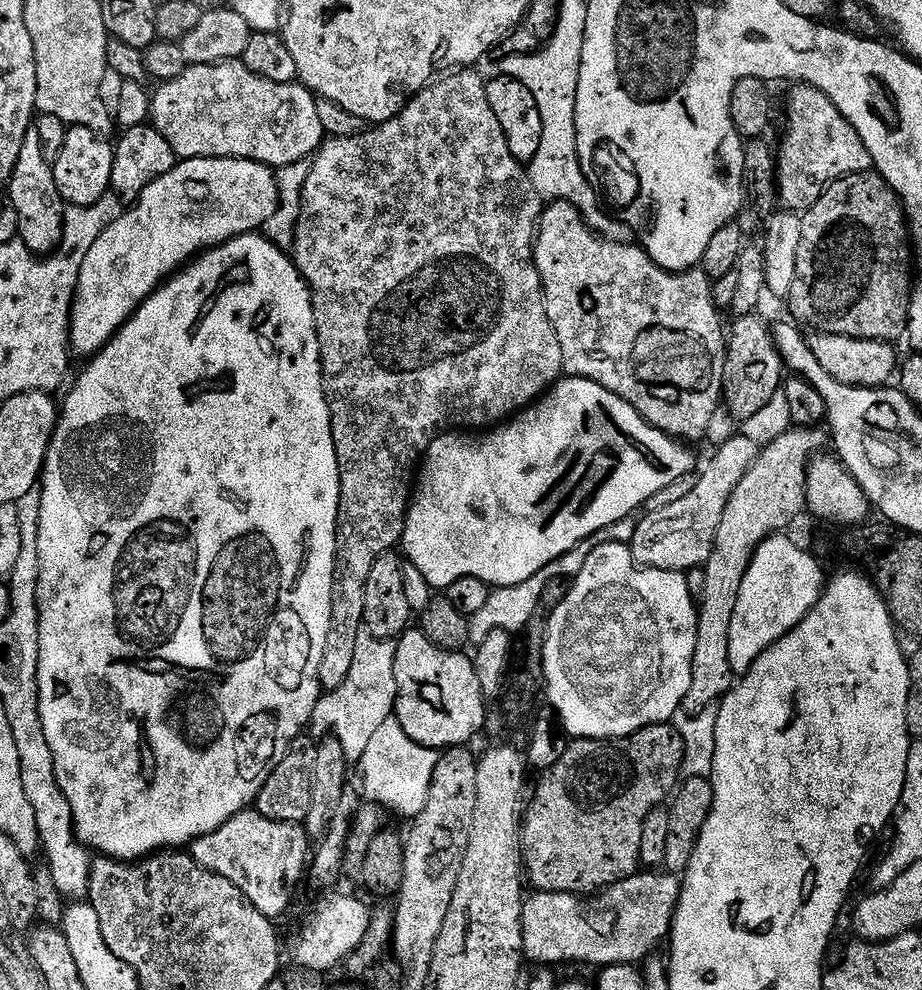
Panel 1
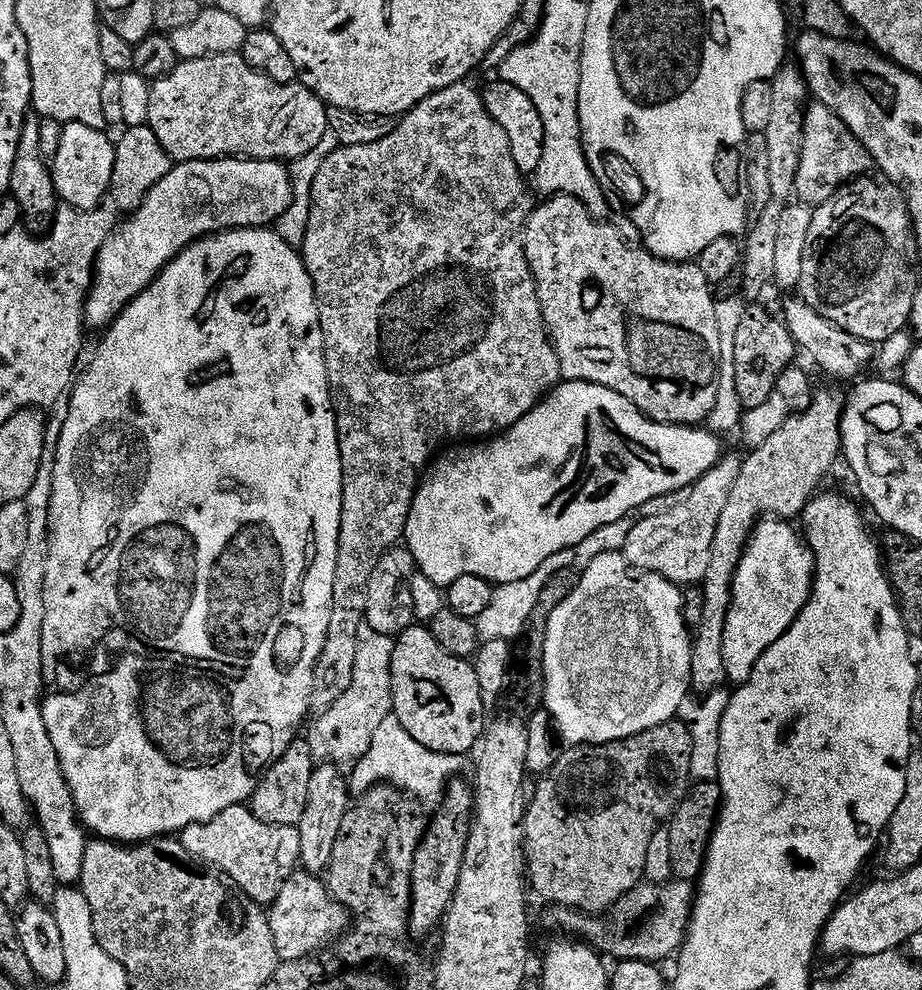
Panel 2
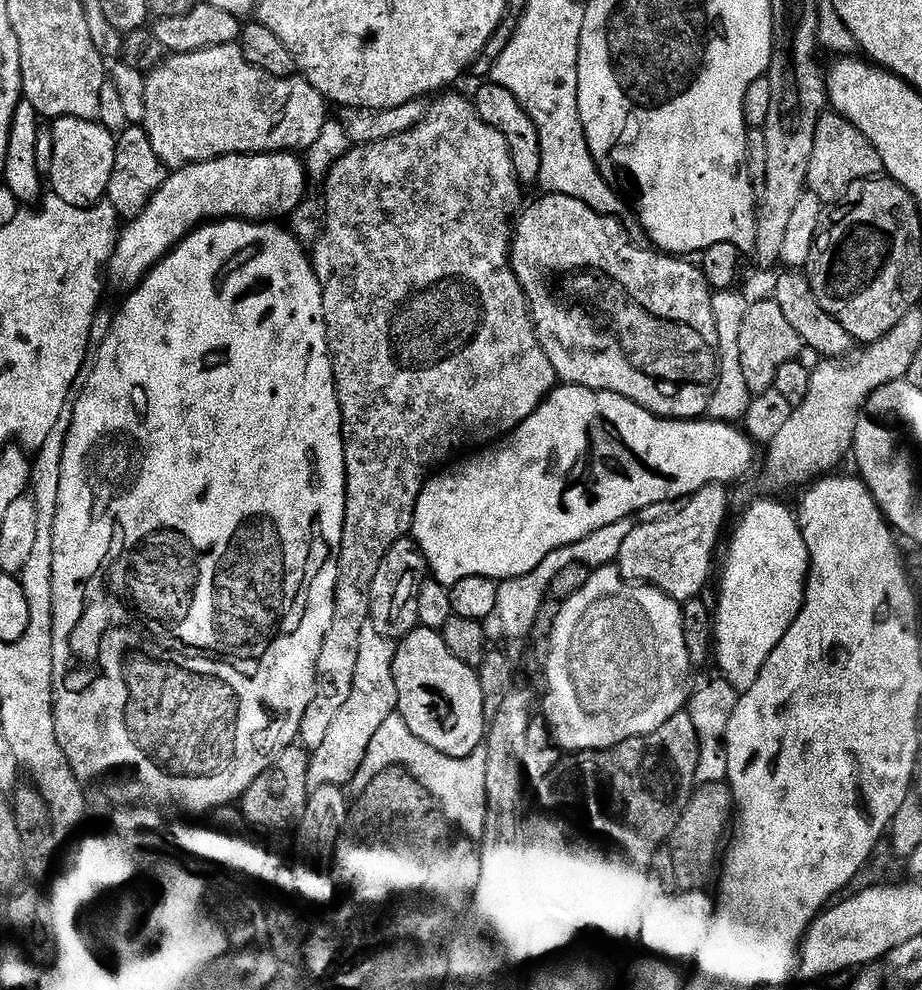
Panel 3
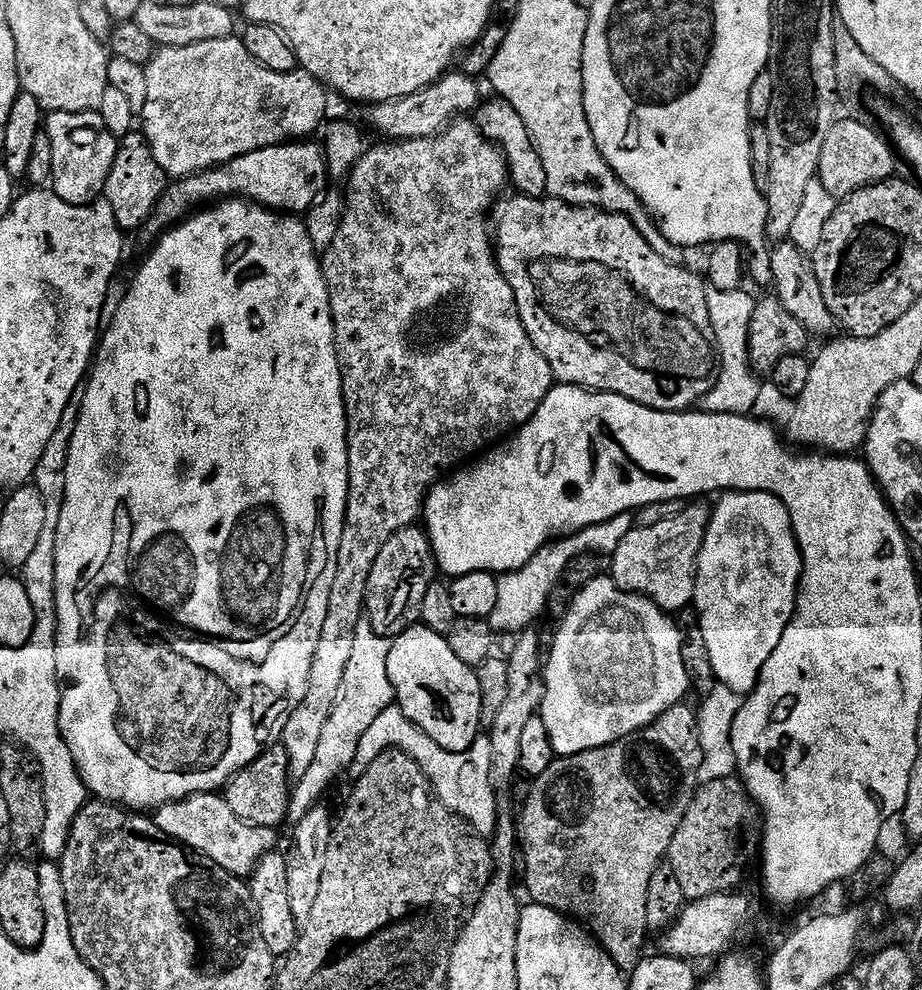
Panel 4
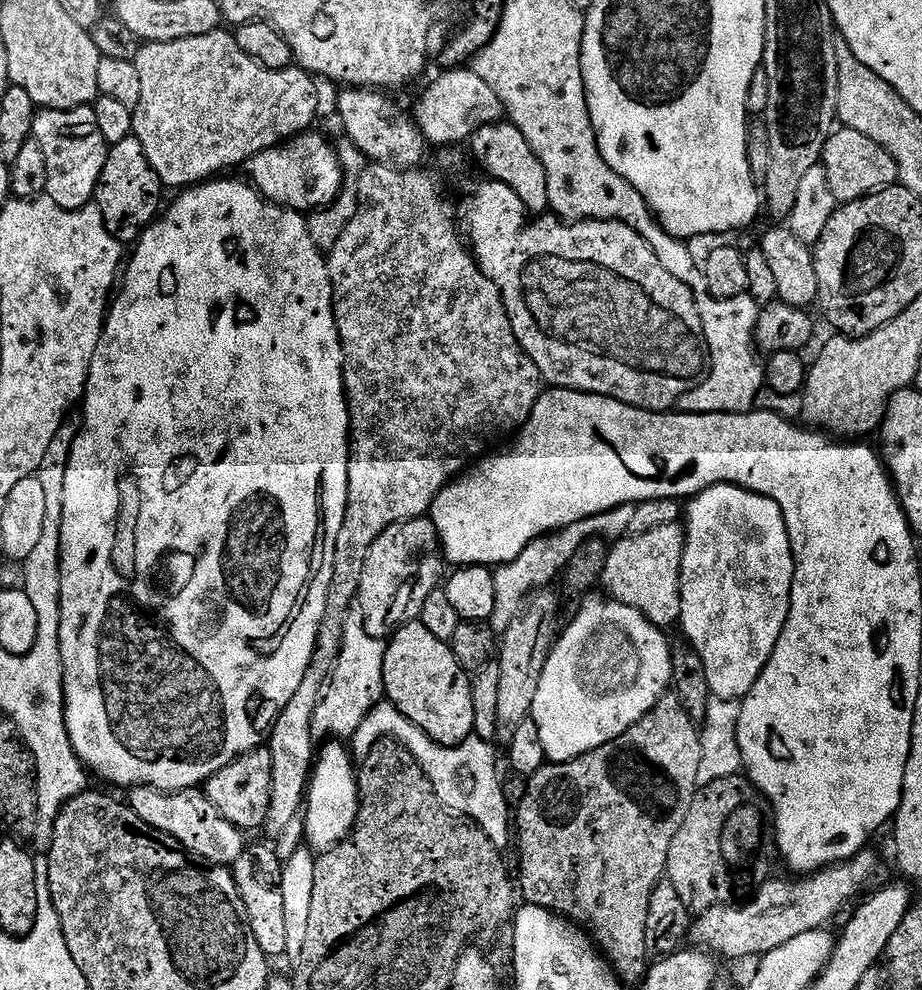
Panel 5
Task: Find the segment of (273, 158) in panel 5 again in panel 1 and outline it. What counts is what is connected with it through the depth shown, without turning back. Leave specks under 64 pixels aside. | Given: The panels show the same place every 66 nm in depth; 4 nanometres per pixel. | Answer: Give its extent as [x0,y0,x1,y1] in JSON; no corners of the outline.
[68,156,278,358]

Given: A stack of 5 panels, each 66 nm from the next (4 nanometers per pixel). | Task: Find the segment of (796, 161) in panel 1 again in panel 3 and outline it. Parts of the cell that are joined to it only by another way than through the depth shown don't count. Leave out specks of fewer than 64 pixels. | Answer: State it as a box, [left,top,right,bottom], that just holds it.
[807,114,884,202]

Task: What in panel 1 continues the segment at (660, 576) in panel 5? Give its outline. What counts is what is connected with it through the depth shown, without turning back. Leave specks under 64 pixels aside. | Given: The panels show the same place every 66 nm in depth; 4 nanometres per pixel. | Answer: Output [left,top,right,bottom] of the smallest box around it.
[630,434,758,574]

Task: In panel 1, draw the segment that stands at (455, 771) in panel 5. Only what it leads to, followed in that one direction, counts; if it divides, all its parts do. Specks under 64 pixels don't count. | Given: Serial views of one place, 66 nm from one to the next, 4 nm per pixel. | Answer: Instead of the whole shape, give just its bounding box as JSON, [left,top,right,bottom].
[358,718,439,818]

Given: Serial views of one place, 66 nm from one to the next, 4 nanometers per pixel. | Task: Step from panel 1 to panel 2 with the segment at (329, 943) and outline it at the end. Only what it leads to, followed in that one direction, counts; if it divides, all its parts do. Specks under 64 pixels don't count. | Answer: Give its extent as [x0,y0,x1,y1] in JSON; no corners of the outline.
[267,870,350,961]

